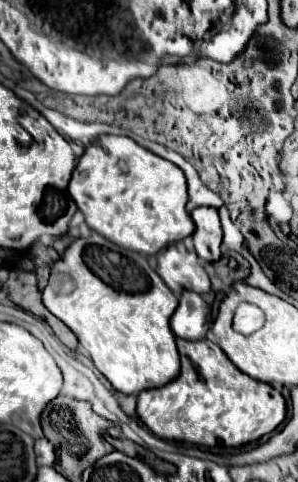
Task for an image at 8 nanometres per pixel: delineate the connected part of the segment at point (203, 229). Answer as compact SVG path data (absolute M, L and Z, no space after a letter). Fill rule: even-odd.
M195 208L191 212L191 218L195 222L195 252L205 262L215 262L221 258L221 224L215 208Z

